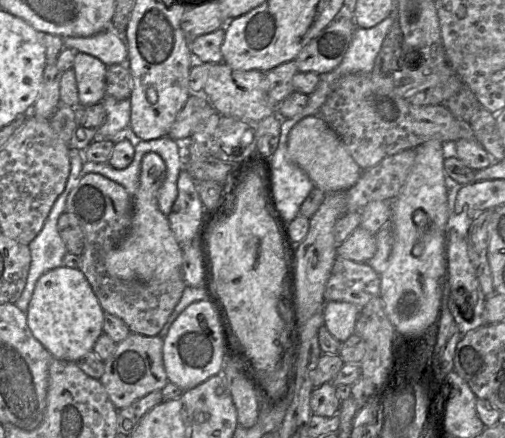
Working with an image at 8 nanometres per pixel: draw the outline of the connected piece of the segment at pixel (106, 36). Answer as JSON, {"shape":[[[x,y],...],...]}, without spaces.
{"shape":[[[113,19],[111,28],[108,28],[96,35],[90,37],[64,37],[64,47],[74,50],[75,52],[86,53],[98,58],[106,66],[114,64],[126,64],[128,60],[128,50],[125,41],[125,31],[118,32],[113,26]]]}

